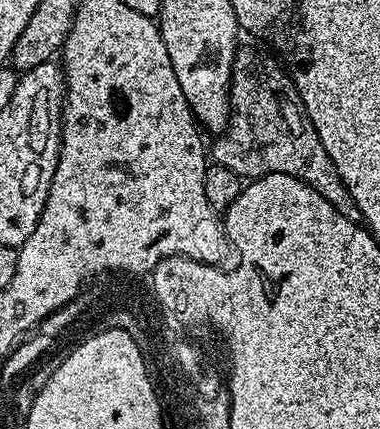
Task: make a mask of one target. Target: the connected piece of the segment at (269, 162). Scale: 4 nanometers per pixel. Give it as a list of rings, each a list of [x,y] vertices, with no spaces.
[[[246,46],[235,53],[230,78],[230,121],[226,130],[215,138],[218,140],[214,147],[212,143],[213,162],[232,169],[247,180],[259,179],[261,175],[271,175],[277,171],[288,177],[296,177],[300,182],[307,183],[313,191],[320,193],[320,197],[324,197],[328,205],[344,213],[344,217],[361,220],[362,214],[356,201],[352,201],[348,193],[348,185],[344,185],[340,173],[336,173],[336,165],[332,165],[332,157],[328,157],[324,145],[320,145],[320,137],[304,109],[304,101],[300,101],[296,85],[290,80],[290,72],[273,54],[270,55]]]

